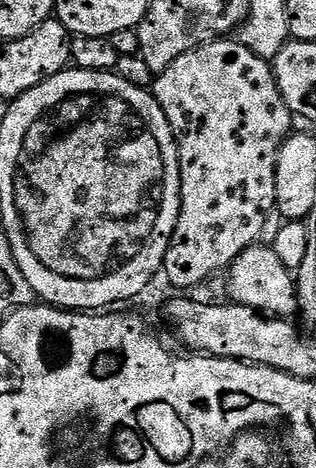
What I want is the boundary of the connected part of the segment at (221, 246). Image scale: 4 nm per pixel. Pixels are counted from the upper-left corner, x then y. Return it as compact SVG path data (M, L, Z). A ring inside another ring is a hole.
M232 37L216 39L214 42L202 45L190 53L182 53L182 57L178 57L178 61L174 61L174 65L170 65L157 74L156 82L152 84L150 90L152 96L158 101L160 108L166 113L168 124L176 138L176 148L180 154L180 212L178 213L178 221L172 234L172 240L166 249L162 275L176 287L196 287L203 279L208 279L211 275L218 274L219 271L221 273L227 272L233 261L247 247L253 246L259 240L256 238L260 234L262 236L265 234L270 222L268 214L273 214L276 206L276 158L280 152L280 147L283 146L288 136L293 134L292 122L294 122L294 116L278 89L273 64L267 59L250 53L250 49L246 49L246 45L242 45Z

